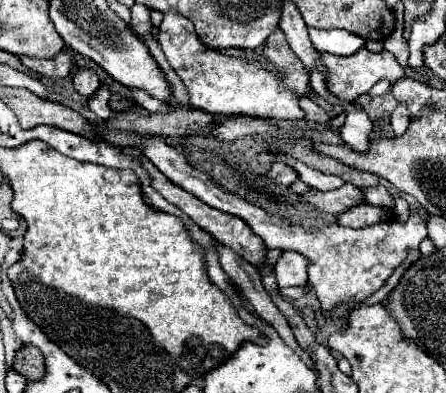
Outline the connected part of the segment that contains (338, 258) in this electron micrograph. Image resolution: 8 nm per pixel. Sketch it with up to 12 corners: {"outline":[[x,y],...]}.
{"outline":[[159,137],[143,155],[269,249],[309,259],[323,311],[361,303],[427,237],[425,221],[305,231],[223,191]]}

